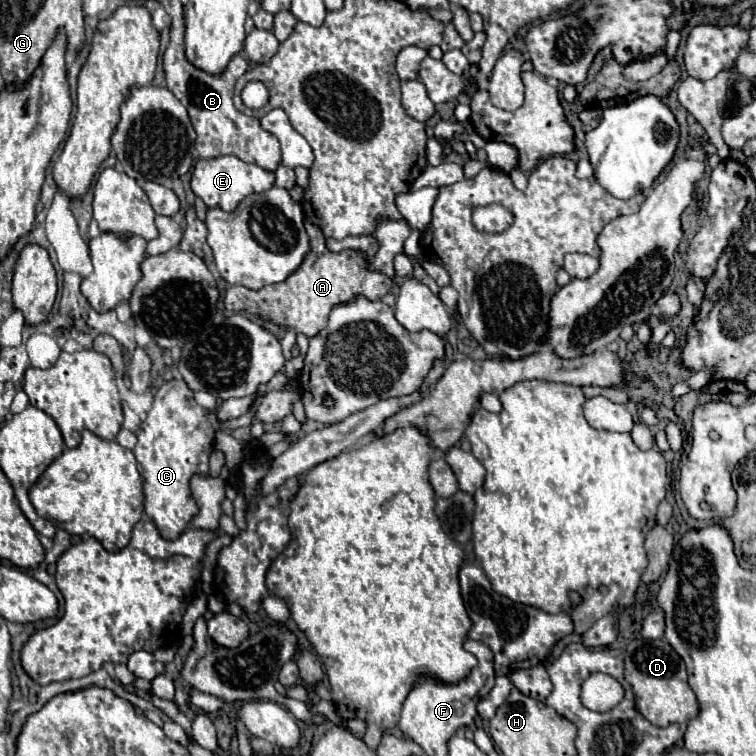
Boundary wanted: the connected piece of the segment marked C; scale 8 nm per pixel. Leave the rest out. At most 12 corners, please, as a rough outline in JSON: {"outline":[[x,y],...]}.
{"outline":[[181,378],[137,428],[145,512],[173,540],[197,514],[215,430]]}

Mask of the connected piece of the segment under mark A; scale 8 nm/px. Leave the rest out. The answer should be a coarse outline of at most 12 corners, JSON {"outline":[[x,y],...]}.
{"outline":[[307,220],[311,252],[285,282],[229,286],[247,312],[313,338],[355,296],[381,300],[393,280],[357,250],[335,254]]}

